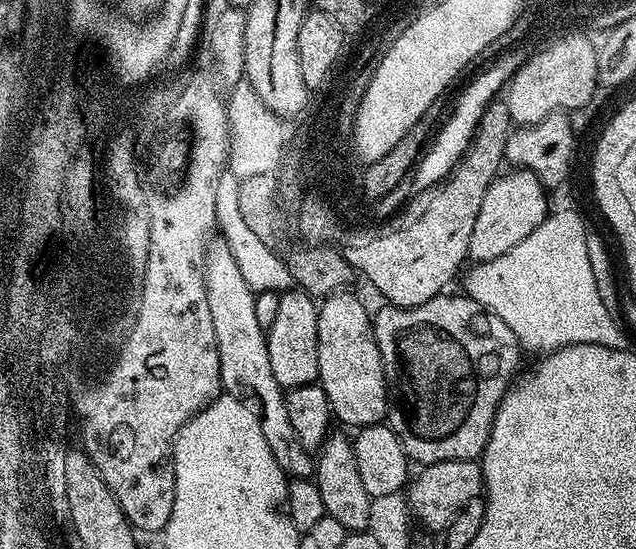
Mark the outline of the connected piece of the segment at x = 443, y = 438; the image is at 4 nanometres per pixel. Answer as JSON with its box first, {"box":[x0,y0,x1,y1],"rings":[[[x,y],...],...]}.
{"box":[372,293,523,465],"rings":[[[442,293],[414,307],[381,305],[385,307],[372,316],[373,336],[383,361],[385,388],[389,390],[387,426],[399,437],[405,454],[417,465],[452,459],[480,460],[505,392],[522,370],[523,348],[515,333],[468,294],[449,294]]]}

